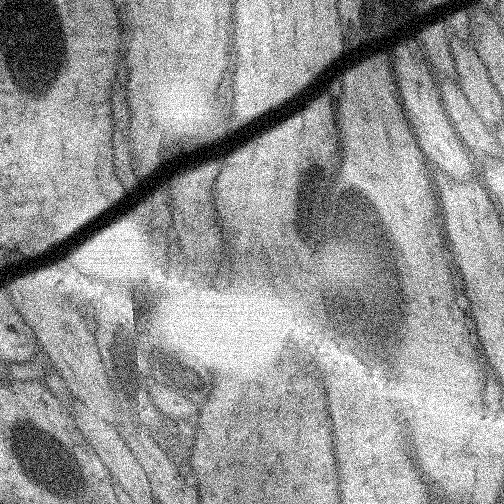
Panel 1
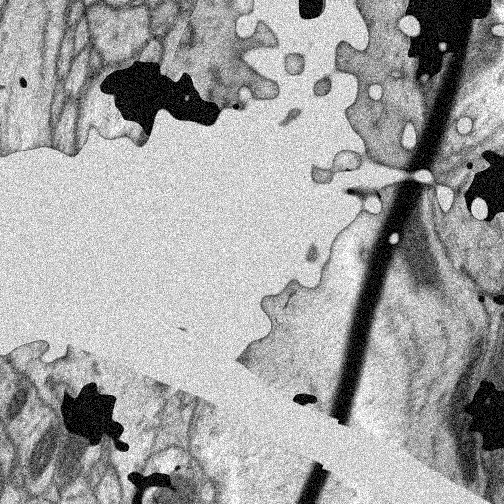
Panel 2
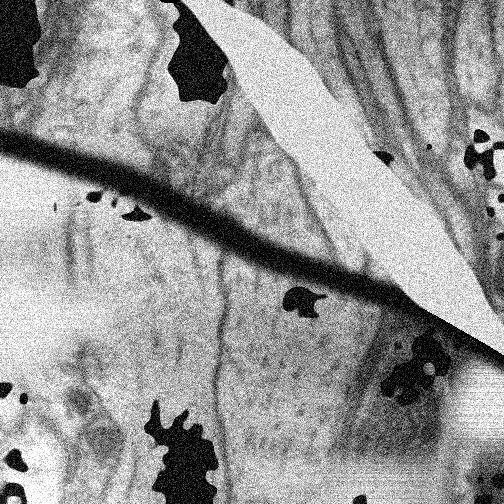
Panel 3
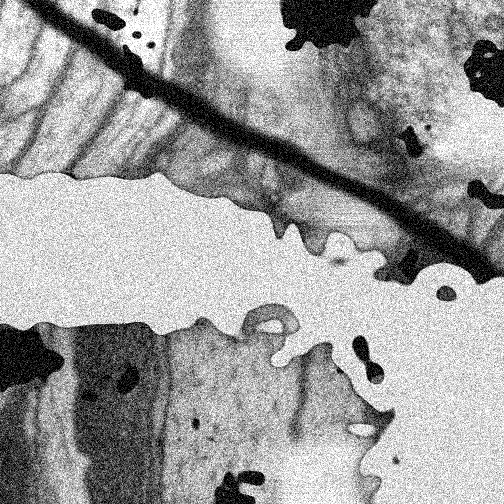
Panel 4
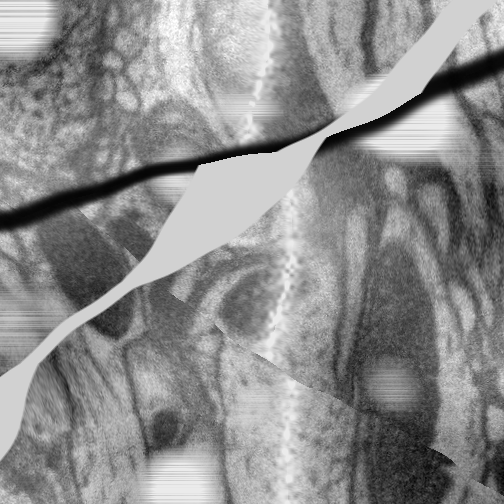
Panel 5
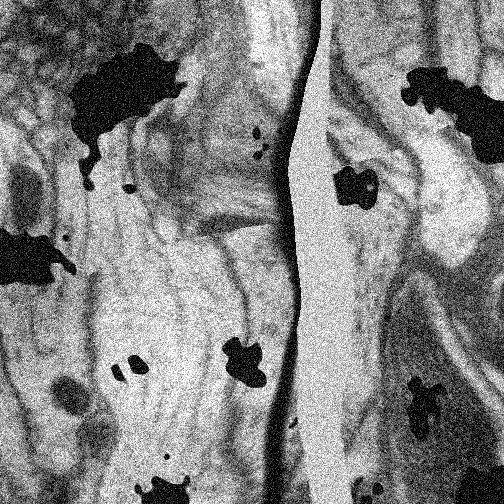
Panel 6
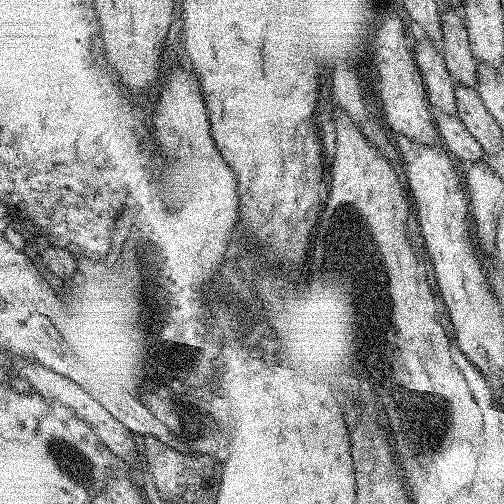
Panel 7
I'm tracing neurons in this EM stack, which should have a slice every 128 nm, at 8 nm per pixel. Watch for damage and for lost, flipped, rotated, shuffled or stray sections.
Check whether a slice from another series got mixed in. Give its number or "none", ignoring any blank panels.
2

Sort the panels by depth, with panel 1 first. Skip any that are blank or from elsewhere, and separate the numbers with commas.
1, 7, 5, 4, 6, 3

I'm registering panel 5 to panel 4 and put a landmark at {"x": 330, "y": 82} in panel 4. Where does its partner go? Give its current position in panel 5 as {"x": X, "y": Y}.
{"x": 117, "y": 57}

